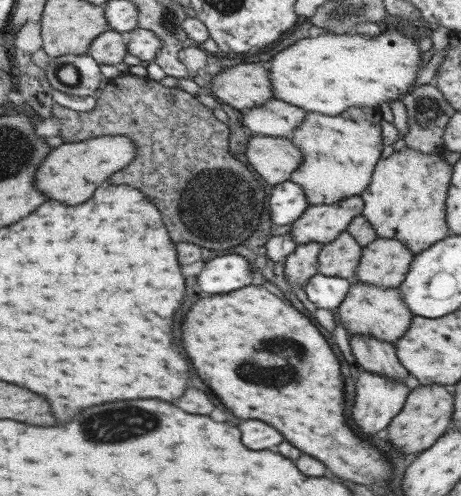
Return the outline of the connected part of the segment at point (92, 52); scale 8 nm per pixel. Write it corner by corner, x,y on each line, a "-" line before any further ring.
110,29
100,33
92,41
86,54
98,65
112,66
120,64
127,55
122,35

